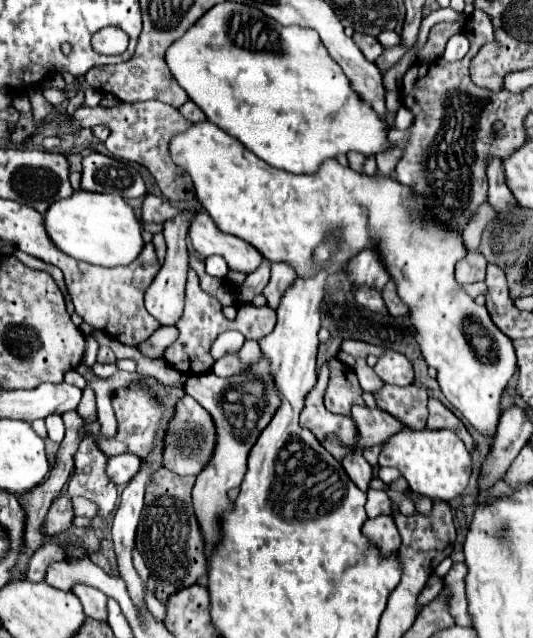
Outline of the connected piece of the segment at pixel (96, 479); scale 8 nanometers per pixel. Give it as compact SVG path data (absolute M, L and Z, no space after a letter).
M87 432L85 440L79 444L75 454L75 470L69 480L69 498L83 496L97 504L97 516L107 518L117 504L117 484L109 480L107 472L107 456L101 452L97 442L93 440L93 432Z

